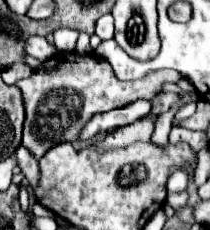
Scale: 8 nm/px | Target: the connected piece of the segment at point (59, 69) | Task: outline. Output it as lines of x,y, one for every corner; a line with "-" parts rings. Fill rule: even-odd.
58,53
44,61
32,77
18,81
24,95
26,105
26,121
24,121
24,139
22,145
30,149
38,159
56,143
78,139
80,129
86,121
110,109
118,109
138,99
154,99
158,91
162,91
162,83
178,83
182,75
178,71
160,69
154,73
146,73
138,81
120,81
110,63
98,55
78,55
78,53

